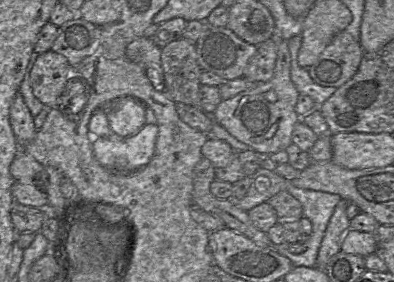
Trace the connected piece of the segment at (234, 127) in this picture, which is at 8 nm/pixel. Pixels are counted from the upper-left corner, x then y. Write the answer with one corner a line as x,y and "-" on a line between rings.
276,32
272,39
277,44
277,60
273,77
230,99
222,100
211,115
212,119
233,137
248,145
250,150
263,156
285,151
292,144
294,126
301,120
295,111
299,93
290,77
291,56
288,41

